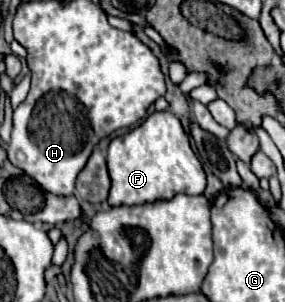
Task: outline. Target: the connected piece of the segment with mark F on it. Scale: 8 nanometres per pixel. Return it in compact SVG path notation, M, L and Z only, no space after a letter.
M164 110L152 112L138 128L118 136L108 146L108 172L112 188L108 196L110 206L134 206L154 202L156 198L172 198L174 194L202 194L206 188L206 174L198 162L188 132L180 120Z

